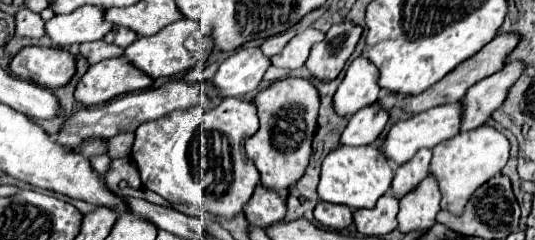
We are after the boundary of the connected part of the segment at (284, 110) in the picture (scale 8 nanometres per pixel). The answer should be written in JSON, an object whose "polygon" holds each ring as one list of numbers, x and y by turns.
{"polygon":[[285,78,261,90,253,104,259,110,259,130,247,138,245,152,259,170,261,184,269,190,287,190,305,172,311,156,311,140,317,126,319,92,305,78]]}

